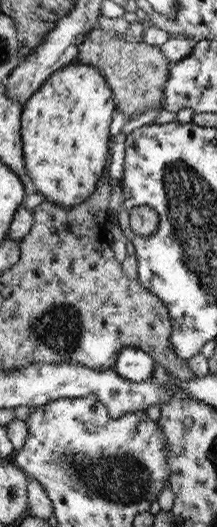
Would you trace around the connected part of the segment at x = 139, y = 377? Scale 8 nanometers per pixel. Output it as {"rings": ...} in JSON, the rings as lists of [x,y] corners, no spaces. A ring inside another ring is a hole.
{"rings":[[[127,347],[118,356],[118,362],[111,369],[117,371],[120,377],[138,383],[150,380],[156,365],[153,357],[145,351],[135,347]]]}

